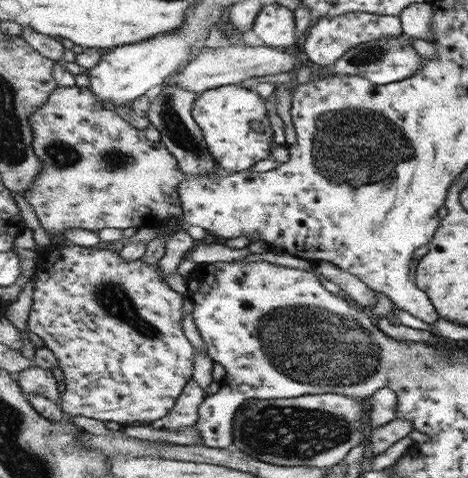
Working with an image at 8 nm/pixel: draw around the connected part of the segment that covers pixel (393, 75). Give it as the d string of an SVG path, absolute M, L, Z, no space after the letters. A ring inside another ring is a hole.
M402 32L399 36L379 38L379 40L370 40L365 44L359 44L359 46L345 52L341 58L332 64L333 74L359 76L377 85L401 82L421 69L420 62L423 60L411 44L410 38Z

